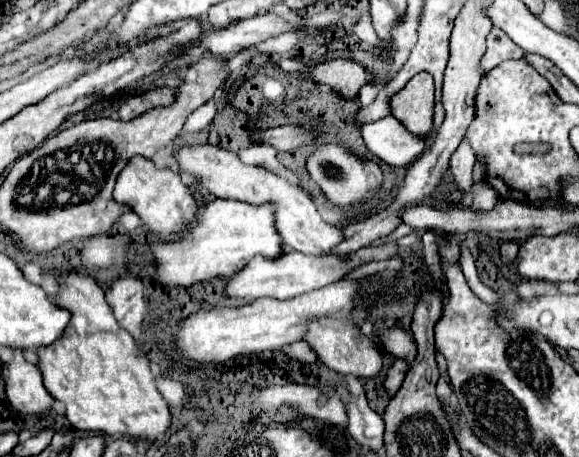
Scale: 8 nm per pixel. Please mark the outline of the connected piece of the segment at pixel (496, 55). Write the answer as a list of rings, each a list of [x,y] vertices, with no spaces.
[[[493,27],[487,36],[486,47],[486,54],[484,54],[484,60],[482,60],[484,72],[488,72],[490,68],[498,66],[504,60],[524,56],[524,52],[506,36],[506,32],[496,27]]]

